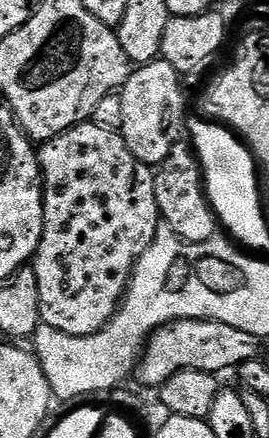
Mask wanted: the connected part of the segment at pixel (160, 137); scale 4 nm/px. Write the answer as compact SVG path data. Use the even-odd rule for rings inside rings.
M161 58L154 60L151 64L139 64L131 71L126 84L120 89L122 105L124 106L124 118L120 129L126 148L132 150L132 154L140 162L157 166L165 162L168 154L179 143L184 136L184 125L188 120L188 100L182 93L183 77L166 60Z

